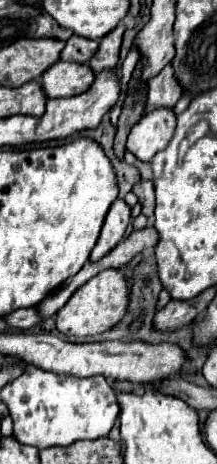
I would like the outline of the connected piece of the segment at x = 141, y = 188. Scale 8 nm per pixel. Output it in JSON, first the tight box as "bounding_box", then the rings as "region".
{"bounding_box":[132,181,154,219],"region":[[[138,181],[132,189],[132,193],[138,197],[142,205],[142,213],[152,219],[154,217],[154,183],[152,181]]]}

